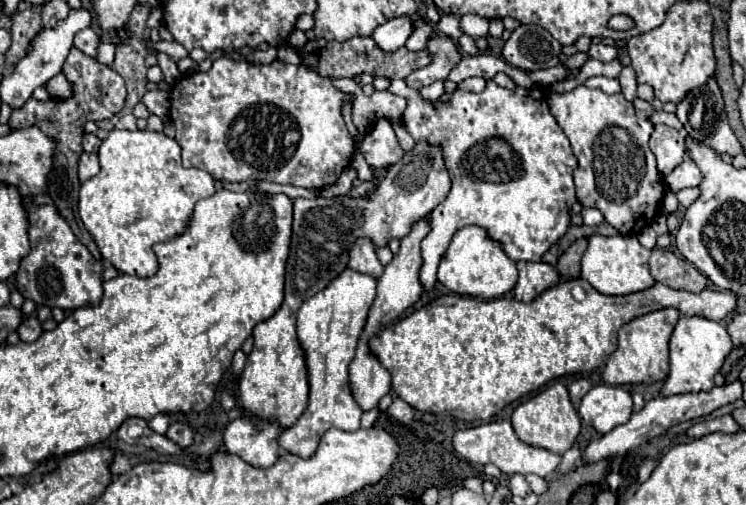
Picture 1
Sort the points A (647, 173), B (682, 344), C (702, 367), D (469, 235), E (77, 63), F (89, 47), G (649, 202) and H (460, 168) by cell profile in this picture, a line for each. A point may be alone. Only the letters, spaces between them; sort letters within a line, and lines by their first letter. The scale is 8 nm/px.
A G
B C
D
E
F
H

